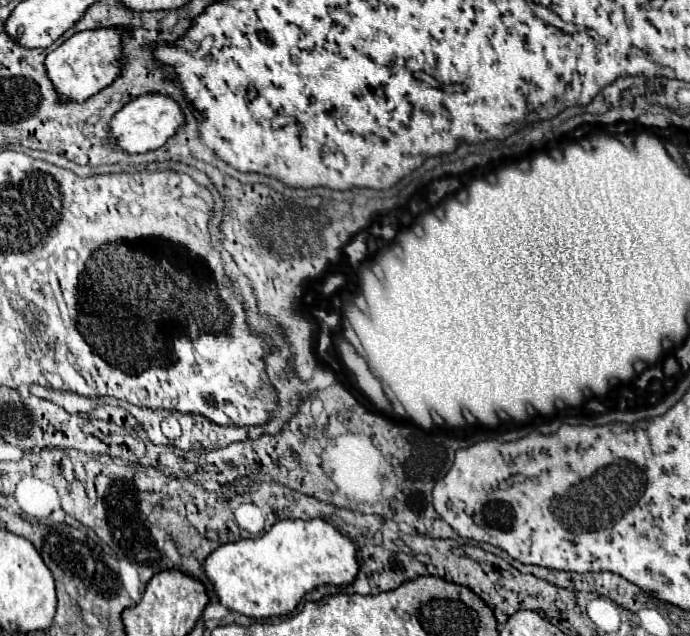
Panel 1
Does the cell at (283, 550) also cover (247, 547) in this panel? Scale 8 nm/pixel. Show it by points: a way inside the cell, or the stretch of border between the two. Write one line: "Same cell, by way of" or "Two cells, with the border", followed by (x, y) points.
Same cell, by way of (282, 554)

